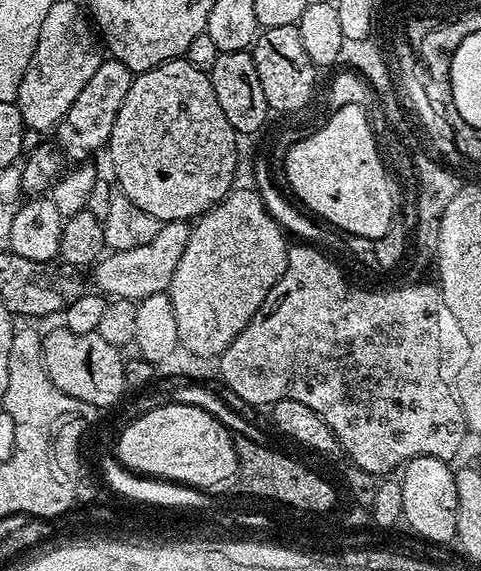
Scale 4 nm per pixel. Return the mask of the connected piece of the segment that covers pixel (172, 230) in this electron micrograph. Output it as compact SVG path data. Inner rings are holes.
M186 222L165 223L160 226L157 237L149 245L137 245L137 249L111 251L94 264L96 292L107 297L138 301L153 297L153 293L164 293L170 288L177 261L185 253L185 245L191 236L191 227Z

